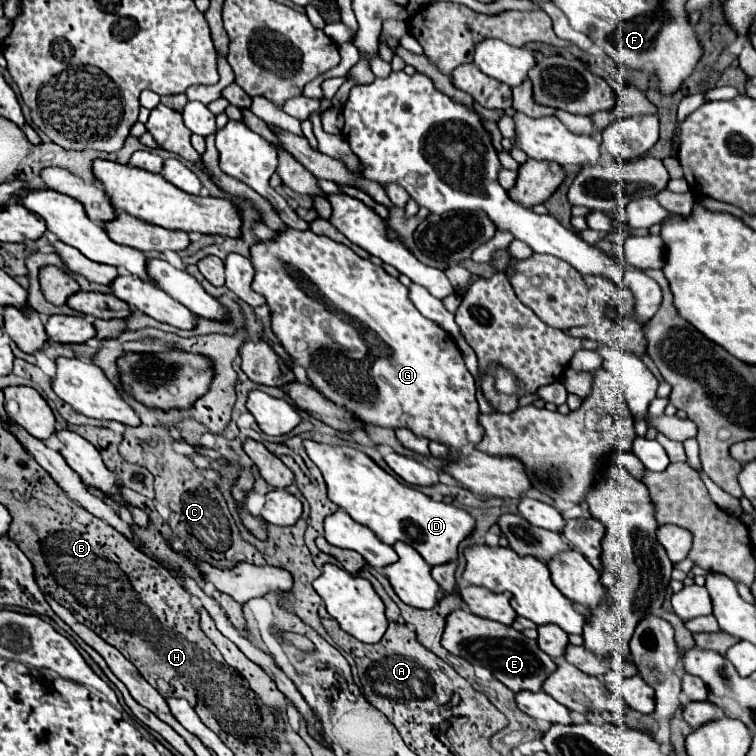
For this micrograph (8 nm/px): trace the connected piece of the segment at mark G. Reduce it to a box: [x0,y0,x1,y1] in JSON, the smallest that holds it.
[251,227,483,453]

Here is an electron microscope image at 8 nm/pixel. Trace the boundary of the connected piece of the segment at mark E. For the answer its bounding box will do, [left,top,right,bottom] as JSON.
[441,609,555,693]

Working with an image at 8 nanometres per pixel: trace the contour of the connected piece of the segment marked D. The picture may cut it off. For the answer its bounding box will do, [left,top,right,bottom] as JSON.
[305,441,475,567]

